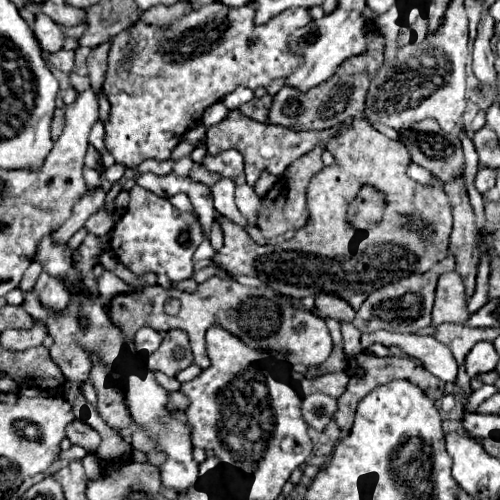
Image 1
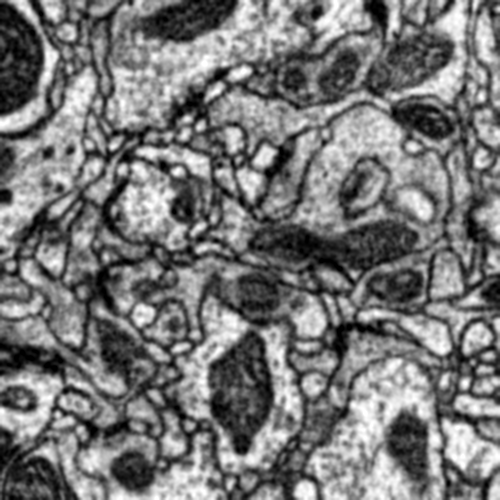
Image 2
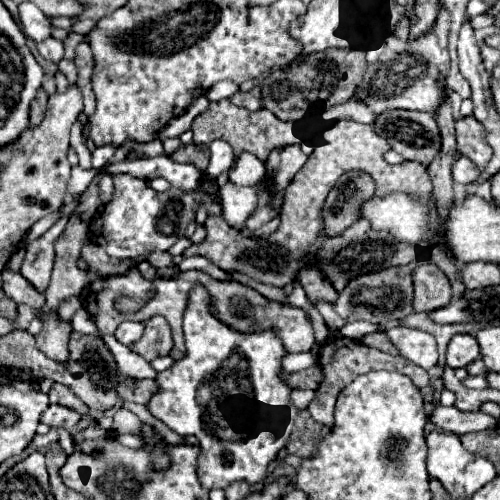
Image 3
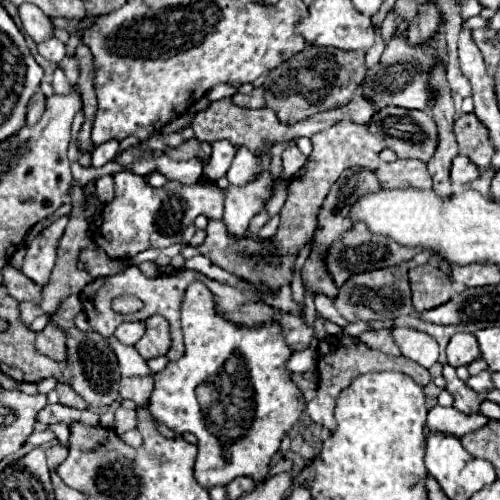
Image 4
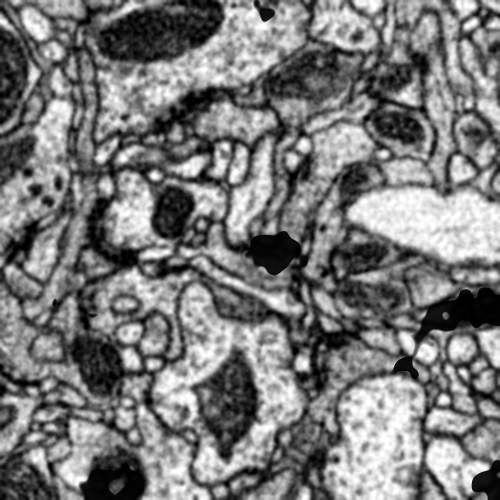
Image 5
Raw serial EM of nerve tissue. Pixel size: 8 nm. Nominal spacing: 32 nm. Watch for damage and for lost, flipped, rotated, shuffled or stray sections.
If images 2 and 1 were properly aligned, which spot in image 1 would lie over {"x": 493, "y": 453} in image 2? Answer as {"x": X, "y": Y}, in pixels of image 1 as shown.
{"x": 499, "y": 473}

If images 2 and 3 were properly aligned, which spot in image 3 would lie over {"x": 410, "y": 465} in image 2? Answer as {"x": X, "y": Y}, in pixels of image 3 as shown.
{"x": 397, "y": 479}

